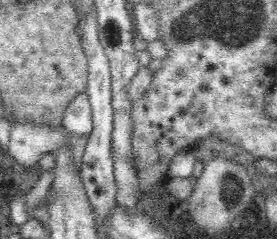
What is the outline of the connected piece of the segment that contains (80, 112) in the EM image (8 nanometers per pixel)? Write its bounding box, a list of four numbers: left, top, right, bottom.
[62,92,93,137]

